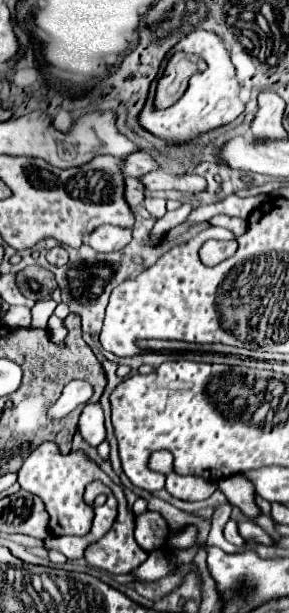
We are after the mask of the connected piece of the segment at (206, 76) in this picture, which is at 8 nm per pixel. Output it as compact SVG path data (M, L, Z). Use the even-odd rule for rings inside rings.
M193 30L175 44L175 50L191 50L191 54L197 54L207 62L207 68L189 80L189 88L171 108L151 110L147 102L139 114L139 124L143 130L169 144L187 144L205 132L233 122L245 110L245 106L239 100L239 82L235 78L235 68L231 64L229 52L215 34L207 30Z

